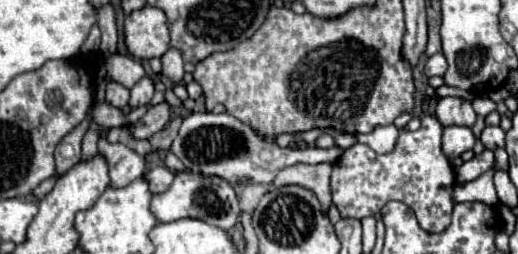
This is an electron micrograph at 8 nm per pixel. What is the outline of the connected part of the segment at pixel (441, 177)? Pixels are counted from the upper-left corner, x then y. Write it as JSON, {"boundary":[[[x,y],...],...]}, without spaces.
{"boundary":[[[433,115],[421,117],[417,131],[399,131],[393,151],[379,155],[363,143],[355,143],[333,165],[331,193],[341,217],[363,219],[377,215],[385,203],[401,201],[413,203],[413,213],[419,225],[429,233],[441,233],[451,223],[451,191],[455,187],[455,173],[441,151],[443,125]]]}

